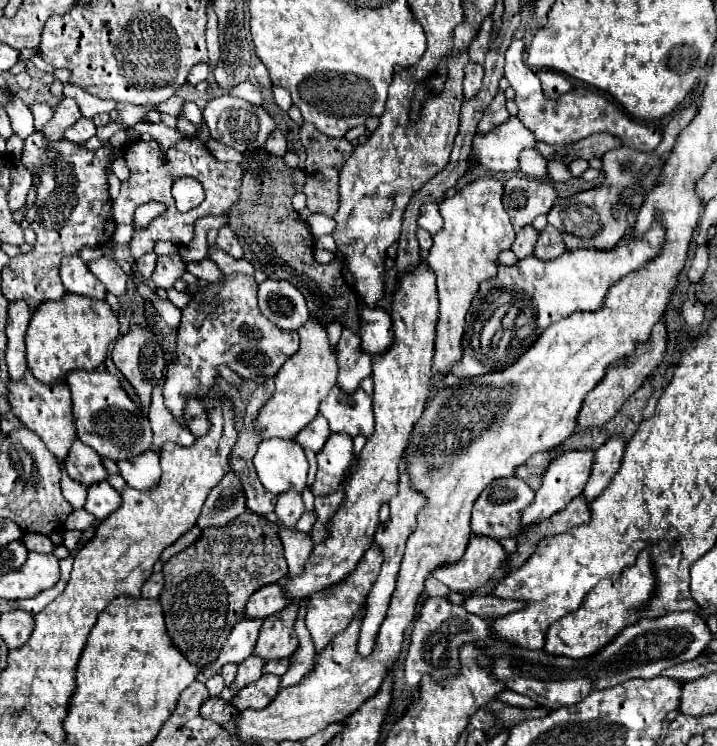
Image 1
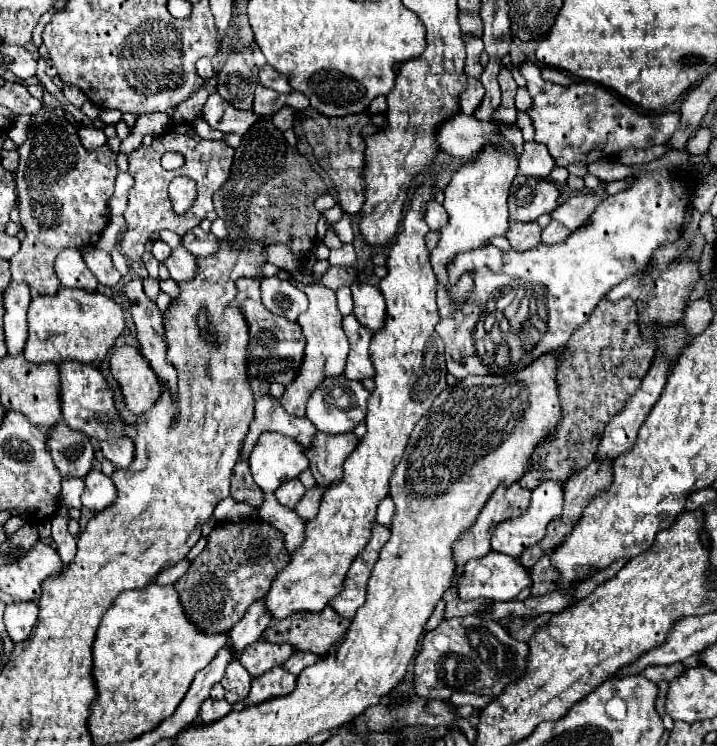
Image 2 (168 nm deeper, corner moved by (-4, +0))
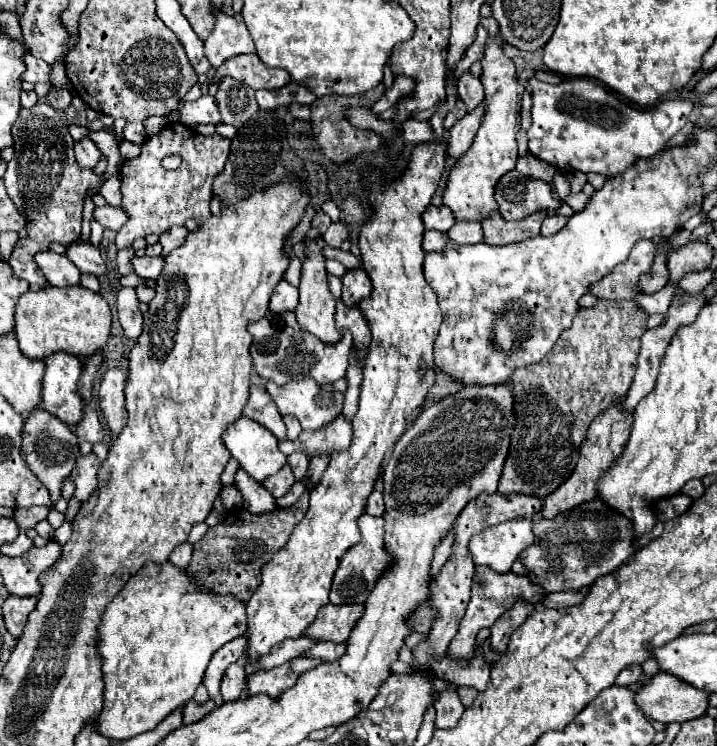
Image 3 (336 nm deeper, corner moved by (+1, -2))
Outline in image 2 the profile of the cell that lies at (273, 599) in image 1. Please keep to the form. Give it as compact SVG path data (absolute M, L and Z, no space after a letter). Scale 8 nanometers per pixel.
M256 600L252 602L252 606L248 606L244 618L228 632L230 634L230 646L236 652L236 656L248 646L260 640L262 632L270 626L272 622L272 614L268 612L264 600Z

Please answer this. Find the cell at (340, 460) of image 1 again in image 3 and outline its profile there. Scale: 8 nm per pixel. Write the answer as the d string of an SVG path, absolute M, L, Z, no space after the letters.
M339 414L331 424L319 430L301 432L297 440L279 440L279 450L289 456L293 452L305 452L309 458L317 454L331 454L335 448L347 448L351 442L351 422Z

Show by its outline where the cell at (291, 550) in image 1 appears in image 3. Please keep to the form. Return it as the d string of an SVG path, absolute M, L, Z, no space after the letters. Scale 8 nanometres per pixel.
M243 468L237 470L233 484L239 490L239 494L243 496L243 506L251 514L265 514L265 512L273 512L277 508L275 498L257 480L253 480Z

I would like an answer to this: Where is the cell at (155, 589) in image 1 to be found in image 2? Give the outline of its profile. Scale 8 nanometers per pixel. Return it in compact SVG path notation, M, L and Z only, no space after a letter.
M180 560L178 564L174 564L174 566L170 566L170 568L164 568L160 574L158 574L158 578L156 578L156 584L160 584L160 586L166 586L166 584L174 584L184 572L186 572L186 568L190 566L190 562L184 562L184 560Z

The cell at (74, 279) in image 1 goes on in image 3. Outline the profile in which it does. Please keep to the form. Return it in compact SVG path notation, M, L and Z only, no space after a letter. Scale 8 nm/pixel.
M51 250L37 252L35 262L51 286L79 284L81 272L79 272L79 268L75 268L75 264L71 264L71 260L67 260L65 254L55 254Z

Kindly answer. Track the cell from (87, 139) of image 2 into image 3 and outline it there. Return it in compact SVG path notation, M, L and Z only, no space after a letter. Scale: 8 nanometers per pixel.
M83 138L83 140L75 142L75 158L81 168L95 168L101 158L101 152L93 144L91 138Z

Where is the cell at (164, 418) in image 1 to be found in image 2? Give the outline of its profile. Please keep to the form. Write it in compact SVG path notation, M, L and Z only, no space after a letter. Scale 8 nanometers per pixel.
M132 278L132 280L126 284L126 296L128 296L130 302L132 302L132 318L134 318L136 332L138 332L138 346L140 346L142 354L148 358L150 366L154 368L160 384L168 390L172 402L176 404L176 402L178 402L178 372L176 372L176 366L166 360L168 344L166 344L166 340L164 340L164 312L156 306L156 302L152 302L152 300L144 294L144 290L142 290L142 280L140 280L140 278Z

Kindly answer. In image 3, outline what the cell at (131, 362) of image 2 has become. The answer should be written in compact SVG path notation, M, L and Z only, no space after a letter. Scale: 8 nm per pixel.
M107 370L99 386L99 408L107 420L111 436L119 436L123 424L127 422L127 410L123 408L123 388L127 382L127 372Z

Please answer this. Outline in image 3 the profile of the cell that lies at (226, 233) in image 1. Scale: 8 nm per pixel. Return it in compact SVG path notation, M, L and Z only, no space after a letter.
M171 226L167 232L163 232L163 234L159 236L159 242L161 242L165 254L169 254L169 252L175 250L175 248L179 248L179 246L183 244L183 240L185 240L187 234L189 234L189 232L187 232L185 226Z

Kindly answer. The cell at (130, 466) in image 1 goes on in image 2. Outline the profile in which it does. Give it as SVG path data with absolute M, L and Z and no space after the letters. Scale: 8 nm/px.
M122 438L116 442L100 442L100 448L116 468L130 468L134 460L134 442L130 438Z

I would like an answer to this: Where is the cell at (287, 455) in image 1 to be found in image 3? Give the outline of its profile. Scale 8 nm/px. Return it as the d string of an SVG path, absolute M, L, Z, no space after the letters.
M243 414L235 420L235 424L227 426L221 438L229 454L259 482L279 472L279 468L287 462L287 456L277 448L275 436Z

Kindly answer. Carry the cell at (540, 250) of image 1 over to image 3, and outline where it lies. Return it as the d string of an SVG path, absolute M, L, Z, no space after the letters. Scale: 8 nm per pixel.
M553 214L553 216L547 216L543 220L543 226L541 226L541 234L543 236L551 236L555 232L559 232L563 226L567 224L567 218L565 216L559 216L559 214Z

